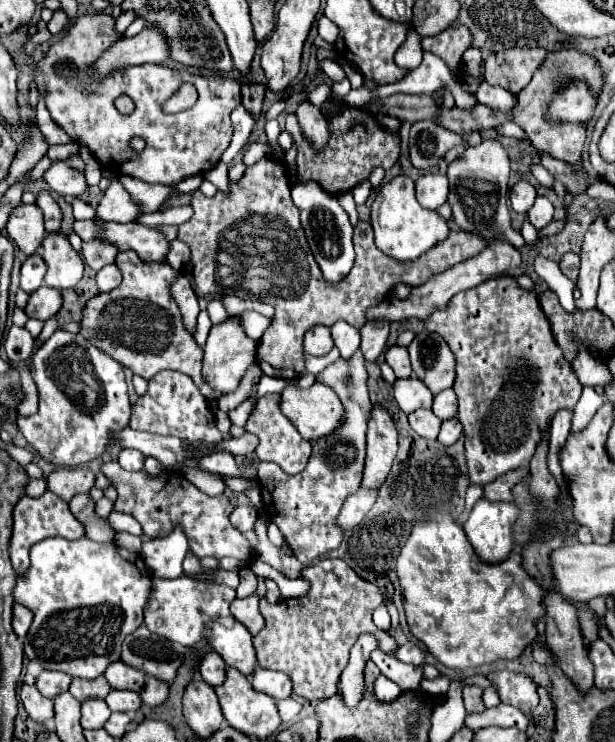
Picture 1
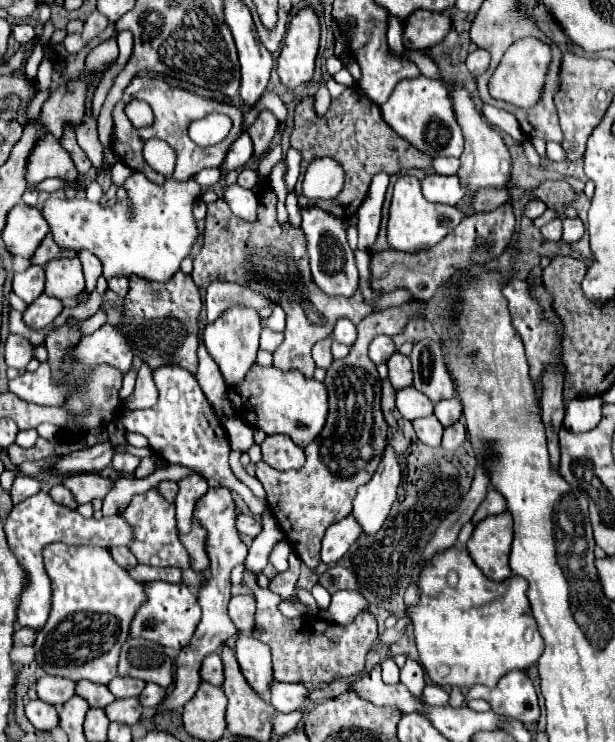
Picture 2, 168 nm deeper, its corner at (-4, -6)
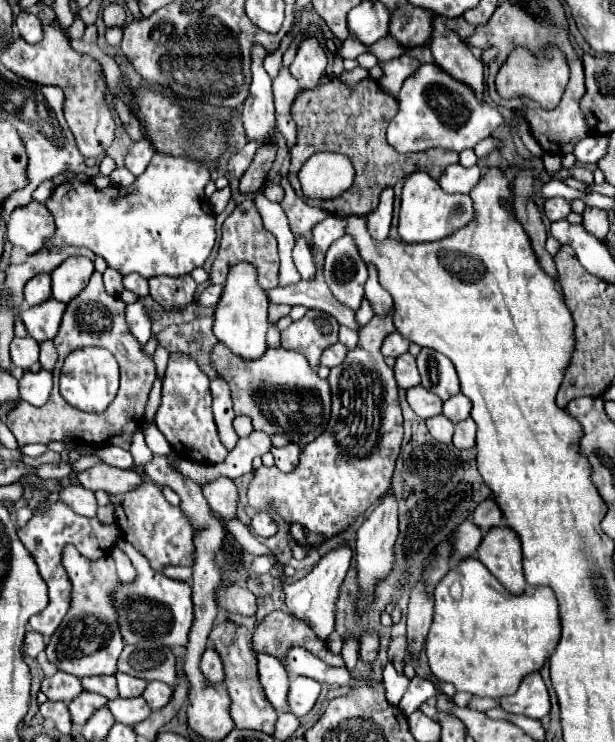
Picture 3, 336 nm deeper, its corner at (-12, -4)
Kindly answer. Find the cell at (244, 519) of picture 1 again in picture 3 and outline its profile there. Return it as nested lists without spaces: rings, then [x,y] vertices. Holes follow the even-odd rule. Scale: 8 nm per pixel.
[[[256,513],[252,517],[252,529],[256,535],[262,535],[262,537],[270,537],[276,533],[278,529],[278,523],[272,519],[270,513]]]

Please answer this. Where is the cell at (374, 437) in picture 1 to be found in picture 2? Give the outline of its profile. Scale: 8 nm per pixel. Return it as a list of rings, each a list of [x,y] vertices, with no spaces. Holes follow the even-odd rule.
[[[388,445],[372,481],[368,481],[364,487],[360,487],[360,491],[354,499],[352,515],[366,535],[376,535],[376,531],[380,531],[380,527],[382,527],[384,519],[388,517],[390,507],[396,499],[396,489],[398,489],[400,477],[402,477],[400,465],[396,461],[394,449]]]

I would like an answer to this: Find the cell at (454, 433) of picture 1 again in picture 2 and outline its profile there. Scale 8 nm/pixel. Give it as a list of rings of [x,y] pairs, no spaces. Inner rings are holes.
[[[462,421],[450,425],[444,429],[444,437],[442,437],[442,447],[448,451],[456,451],[466,439],[466,425]]]

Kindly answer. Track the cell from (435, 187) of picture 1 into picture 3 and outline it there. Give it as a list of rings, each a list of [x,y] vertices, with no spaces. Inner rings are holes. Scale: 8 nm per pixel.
[[[460,163],[456,165],[450,165],[442,177],[438,179],[440,187],[446,191],[446,193],[470,193],[476,183],[480,181],[480,169],[474,165],[474,167],[462,167]]]

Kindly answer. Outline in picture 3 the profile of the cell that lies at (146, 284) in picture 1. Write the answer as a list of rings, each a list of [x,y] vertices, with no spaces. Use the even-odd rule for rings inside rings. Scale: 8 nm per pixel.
[[[190,275],[184,277],[152,277],[150,281],[150,297],[162,305],[166,311],[182,309],[194,301],[196,281]]]

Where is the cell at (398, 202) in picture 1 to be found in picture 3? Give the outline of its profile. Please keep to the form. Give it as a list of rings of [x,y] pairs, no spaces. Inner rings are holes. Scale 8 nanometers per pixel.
[[[416,171],[412,173],[402,187],[402,207],[400,207],[400,225],[398,233],[404,243],[426,243],[426,241],[440,241],[450,237],[454,231],[466,227],[474,221],[474,203],[470,195],[450,195],[444,193],[428,173]]]

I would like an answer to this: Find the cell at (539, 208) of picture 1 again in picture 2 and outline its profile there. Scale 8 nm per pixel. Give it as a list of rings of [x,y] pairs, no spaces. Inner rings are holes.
[[[554,219],[554,221],[550,221],[548,225],[544,225],[544,227],[540,229],[540,233],[542,233],[542,237],[544,237],[546,241],[560,243],[560,241],[562,241],[562,223],[560,223],[560,219]]]

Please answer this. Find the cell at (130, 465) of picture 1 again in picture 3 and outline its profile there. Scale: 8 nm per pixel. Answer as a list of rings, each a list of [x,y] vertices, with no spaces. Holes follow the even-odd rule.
[[[102,447],[102,449],[98,449],[98,455],[104,459],[104,463],[108,463],[112,467],[122,465],[120,469],[128,469],[128,467],[134,465],[130,451],[124,451],[120,447]]]

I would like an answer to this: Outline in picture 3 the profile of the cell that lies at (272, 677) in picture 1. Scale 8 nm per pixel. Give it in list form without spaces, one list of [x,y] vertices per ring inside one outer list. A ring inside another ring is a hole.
[[[294,677],[290,681],[290,691],[288,691],[288,709],[296,717],[302,717],[314,707],[318,695],[320,695],[320,683],[308,677]]]

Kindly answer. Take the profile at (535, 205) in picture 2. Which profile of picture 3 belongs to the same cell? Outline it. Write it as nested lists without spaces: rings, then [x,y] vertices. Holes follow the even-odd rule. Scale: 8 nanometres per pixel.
[[[552,197],[544,203],[544,213],[550,221],[558,221],[558,219],[564,219],[568,213],[570,213],[570,203],[562,197]]]

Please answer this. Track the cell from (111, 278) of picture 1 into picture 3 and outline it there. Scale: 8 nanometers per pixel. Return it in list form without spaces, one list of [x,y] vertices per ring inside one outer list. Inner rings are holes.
[[[130,273],[124,277],[124,287],[132,293],[136,293],[138,297],[146,297],[148,295],[148,279],[140,277],[138,273]]]

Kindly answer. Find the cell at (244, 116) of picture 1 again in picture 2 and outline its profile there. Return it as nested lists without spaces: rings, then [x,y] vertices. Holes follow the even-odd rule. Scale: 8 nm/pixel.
[[[242,133],[230,147],[228,157],[226,157],[226,167],[228,171],[234,171],[242,165],[248,163],[248,159],[252,157],[252,139],[248,133]]]

